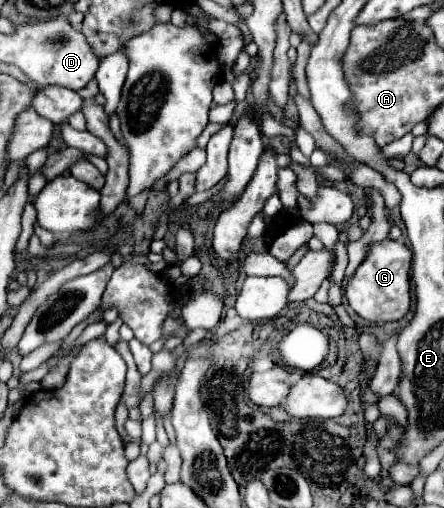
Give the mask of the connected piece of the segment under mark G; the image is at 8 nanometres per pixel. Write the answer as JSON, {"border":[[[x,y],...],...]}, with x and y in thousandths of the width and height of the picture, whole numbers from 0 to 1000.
{"border":[[[867,470],[863,478],[845,482],[845,490],[836,490],[827,498],[827,510],[809,522],[809,530],[800,533],[800,541],[782,557],[777,585],[782,585],[782,593],[791,600],[791,608],[804,620],[813,620],[818,628],[827,628],[831,636],[872,636],[872,632],[899,632],[899,628],[908,628],[921,616],[921,608],[926,608],[926,553],[921,553],[921,533],[926,533],[926,494],[903,474]]]}

